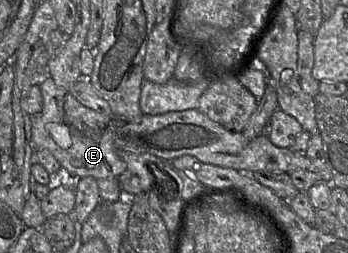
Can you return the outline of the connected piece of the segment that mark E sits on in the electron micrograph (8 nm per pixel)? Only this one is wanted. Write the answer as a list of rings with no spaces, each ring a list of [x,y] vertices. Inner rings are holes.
[[[51,77],[45,79],[40,85],[42,99],[43,99],[43,108],[41,112],[31,118],[32,129],[31,129],[31,141],[34,150],[47,150],[50,152],[54,158],[60,163],[62,167],[62,171],[71,178],[83,178],[83,177],[93,177],[96,180],[99,179],[108,179],[108,178],[117,178],[120,174],[122,174],[126,169],[126,163],[124,161],[124,156],[126,154],[136,153],[136,154],[150,154],[168,161],[171,161],[175,158],[189,155],[193,156],[199,161],[207,164],[212,164],[216,166],[221,166],[225,168],[231,168],[238,170],[239,172],[255,172],[255,171],[265,171],[265,172],[273,172],[273,173],[291,173],[296,170],[308,170],[310,171],[311,162],[308,158],[304,156],[300,156],[295,154],[288,148],[279,148],[271,143],[269,138],[266,135],[260,135],[254,139],[247,139],[243,135],[242,132],[233,132],[220,124],[209,119],[205,114],[200,112],[197,109],[189,109],[184,111],[171,111],[164,114],[158,115],[142,115],[140,119],[137,120],[129,120],[125,117],[119,117],[115,114],[105,115],[100,112],[94,111],[90,108],[83,106],[68,90],[65,90],[61,87],[58,87],[54,80]]]

